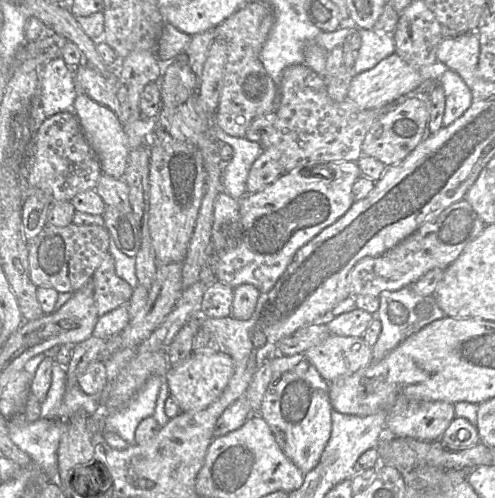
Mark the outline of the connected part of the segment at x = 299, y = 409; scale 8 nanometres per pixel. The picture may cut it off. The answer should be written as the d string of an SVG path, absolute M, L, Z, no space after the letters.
M304 354L274 355L268 362L272 371L259 414L268 424L283 453L304 473L320 461L332 429L330 383L324 380Z

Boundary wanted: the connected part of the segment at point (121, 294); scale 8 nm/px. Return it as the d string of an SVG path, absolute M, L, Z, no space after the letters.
M108 252L91 278L98 317L126 305L133 288L115 272L115 262Z

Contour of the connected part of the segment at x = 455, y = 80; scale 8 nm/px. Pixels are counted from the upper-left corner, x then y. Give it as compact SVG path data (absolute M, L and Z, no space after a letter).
M442 68L439 80L445 93L445 124L452 124L470 107L472 94L463 79L450 69Z

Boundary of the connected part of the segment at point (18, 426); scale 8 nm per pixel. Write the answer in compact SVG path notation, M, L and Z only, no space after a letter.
M22 418L7 419L10 440L30 456L32 467L45 473L51 482L57 478L57 451L67 425L65 419L40 418L30 423Z

